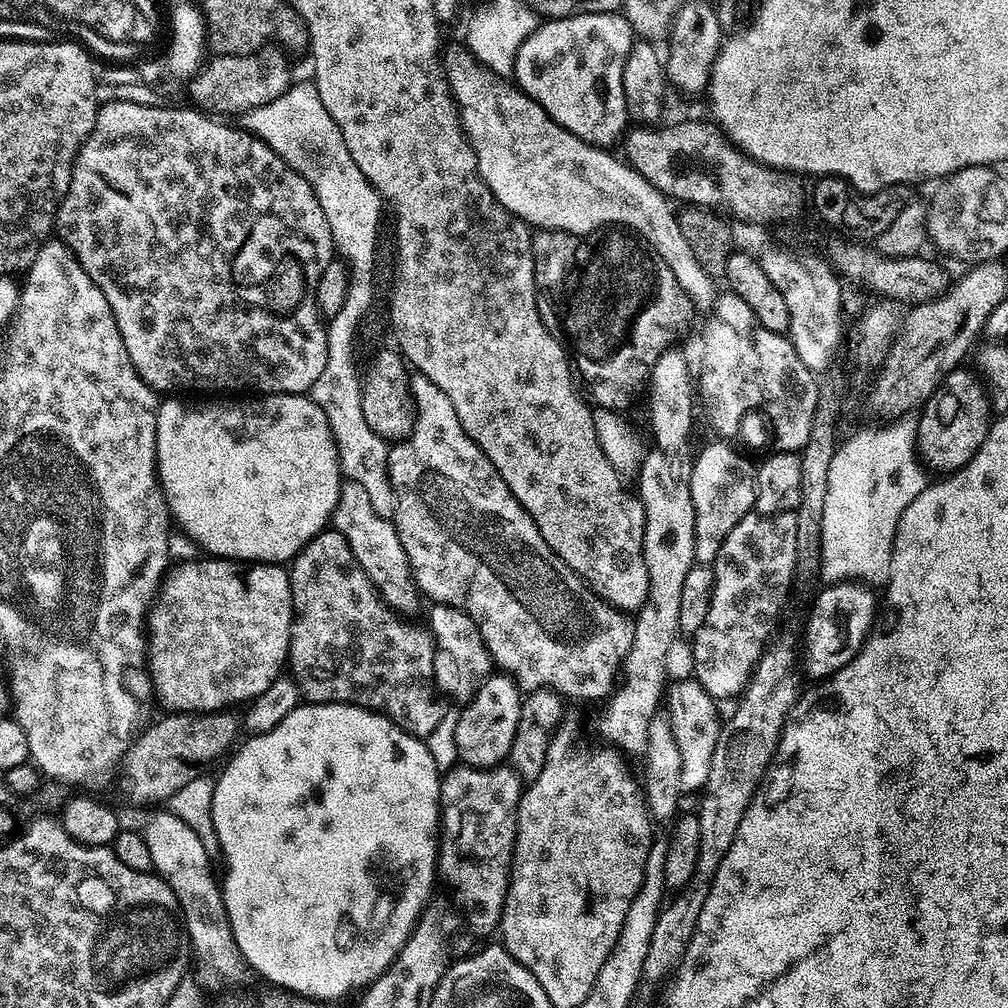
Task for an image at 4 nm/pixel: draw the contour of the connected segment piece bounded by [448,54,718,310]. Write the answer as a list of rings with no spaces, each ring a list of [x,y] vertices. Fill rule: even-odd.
[[[463,55],[454,57],[452,64],[450,60],[449,84],[456,106],[460,109],[460,123],[476,152],[480,176],[494,198],[498,198],[506,210],[536,230],[572,232],[582,236],[609,226],[619,226],[635,234],[658,258],[662,258],[662,262],[666,262],[666,266],[670,266],[670,274],[674,274],[678,286],[692,301],[693,309],[711,309],[718,299],[717,281],[708,276],[706,270],[702,270],[698,258],[683,238],[677,209],[672,209],[673,201],[650,182],[646,182],[646,178],[642,178],[619,155],[611,156],[608,153],[611,151],[579,140],[570,134],[570,130],[558,126],[558,122],[550,119],[542,106],[538,106],[538,102],[531,100],[525,92],[514,86],[506,88],[501,79],[493,76],[471,55]]]

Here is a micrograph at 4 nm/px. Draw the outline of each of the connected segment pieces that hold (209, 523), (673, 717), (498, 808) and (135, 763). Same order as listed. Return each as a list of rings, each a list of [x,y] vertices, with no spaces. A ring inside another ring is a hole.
[[[260,394],[260,395],[257,395],[257,396],[256,396],[256,397],[255,397],[255,398],[252,398],[252,399],[256,399],[256,400],[236,400],[236,399],[240,399],[240,398],[224,398],[224,399],[228,399],[228,400],[224,400],[224,401],[222,401],[222,402],[221,402],[221,404],[183,404],[183,402],[182,402],[182,401],[180,401],[180,400],[166,400],[166,399],[170,399],[170,398],[164,398],[164,399],[161,399],[161,400],[160,400],[160,401],[159,401],[159,404],[158,404],[158,407],[157,407],[157,410],[156,410],[156,471],[157,471],[157,473],[158,473],[158,475],[159,475],[159,477],[160,477],[160,488],[161,488],[161,490],[163,490],[163,491],[164,491],[164,501],[165,501],[165,502],[167,502],[167,503],[168,503],[168,510],[169,510],[169,513],[170,513],[170,516],[171,516],[171,519],[172,519],[172,520],[173,520],[173,521],[175,521],[175,523],[176,523],[176,520],[177,520],[177,522],[178,522],[178,523],[180,523],[180,528],[179,528],[179,531],[180,531],[180,532],[181,532],[181,533],[183,533],[183,535],[185,535],[185,536],[187,536],[187,537],[188,537],[188,539],[189,539],[189,540],[191,540],[191,541],[192,541],[192,543],[193,543],[193,544],[195,544],[195,545],[196,545],[196,547],[197,547],[197,549],[200,549],[200,550],[203,550],[203,551],[204,551],[204,548],[205,548],[205,550],[206,550],[206,551],[208,551],[208,552],[205,552],[205,553],[207,553],[207,555],[208,555],[208,556],[209,556],[209,557],[212,557],[212,558],[219,558],[219,559],[222,559],[222,560],[234,560],[234,561],[237,561],[237,562],[263,562],[263,563],[265,563],[265,564],[274,564],[274,563],[277,563],[277,562],[291,562],[291,561],[293,561],[293,560],[295,560],[295,559],[296,559],[296,556],[297,556],[297,554],[298,554],[298,553],[299,553],[299,552],[301,552],[301,550],[302,550],[302,549],[303,549],[303,548],[305,548],[305,547],[306,547],[306,546],[307,546],[307,544],[309,544],[309,543],[310,543],[310,542],[311,542],[311,541],[312,541],[312,539],[314,539],[314,538],[315,538],[315,536],[317,536],[317,535],[318,535],[318,533],[319,533],[319,532],[322,532],[322,531],[325,531],[325,529],[327,529],[327,528],[328,528],[328,527],[329,527],[329,524],[330,524],[330,521],[331,521],[331,519],[332,519],[332,512],[333,512],[333,510],[334,510],[334,509],[335,509],[335,508],[336,508],[336,503],[337,503],[337,502],[338,502],[338,498],[339,498],[339,497],[340,497],[340,486],[341,486],[341,483],[342,483],[342,473],[341,473],[341,471],[340,471],[340,462],[339,462],[339,452],[338,452],[338,450],[337,450],[337,449],[336,449],[336,444],[335,444],[335,438],[334,438],[334,437],[333,437],[333,436],[332,436],[332,434],[331,434],[331,428],[330,428],[330,424],[329,424],[329,422],[328,422],[328,421],[327,421],[327,418],[326,418],[326,414],[325,414],[325,413],[324,413],[324,412],[323,412],[323,411],[322,411],[322,410],[321,410],[321,409],[320,409],[320,408],[319,408],[319,407],[318,407],[318,406],[317,406],[317,405],[316,405],[316,404],[315,404],[315,403],[314,403],[314,402],[313,402],[313,401],[312,401],[312,400],[311,400],[311,398],[309,398],[309,397],[308,397],[308,396],[307,396],[307,395],[304,395],[304,394]]]
[[[695,678],[669,683],[666,688],[666,711],[674,738],[678,742],[678,754],[682,754],[681,793],[699,793],[710,774],[710,758],[714,758],[714,746],[718,742],[722,716],[716,713],[717,701]],[[668,704],[668,705],[667,705]]]
[[[456,766],[452,768],[451,771],[447,773],[443,777],[442,783],[440,785],[440,806],[442,809],[442,827],[440,829],[440,838],[438,841],[438,872],[441,877],[444,876],[448,879],[449,884],[452,886],[453,890],[456,891],[456,896],[454,895],[455,901],[458,903],[458,908],[462,913],[463,919],[466,921],[466,924],[473,928],[474,931],[477,932],[480,936],[488,936],[497,931],[500,927],[500,915],[502,914],[502,910],[504,909],[504,899],[506,898],[506,894],[508,893],[508,878],[512,875],[512,850],[516,847],[516,808],[520,804],[520,793],[522,791],[522,781],[515,768],[511,766],[497,766],[494,768],[469,768],[467,766]]]
[[[232,710],[174,712],[164,714],[144,733],[141,731],[128,745],[122,761],[129,794],[140,804],[160,806],[182,790],[186,782],[194,782],[194,778],[205,775],[207,768],[204,767],[214,763],[219,756],[227,757],[237,743],[236,735],[240,732],[240,724],[242,728],[242,720],[234,713]]]

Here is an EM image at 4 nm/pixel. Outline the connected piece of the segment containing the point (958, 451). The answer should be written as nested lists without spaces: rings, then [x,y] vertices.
[[[961,366],[946,374],[933,396],[919,409],[920,420],[915,421],[918,455],[931,471],[933,468],[940,472],[936,474],[951,474],[969,467],[994,419],[990,393],[983,379],[975,371],[966,369]]]

